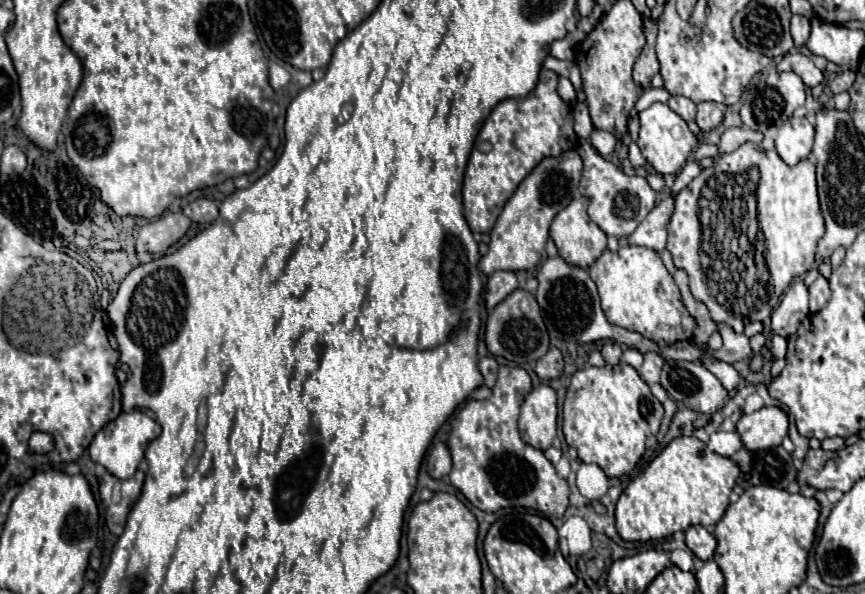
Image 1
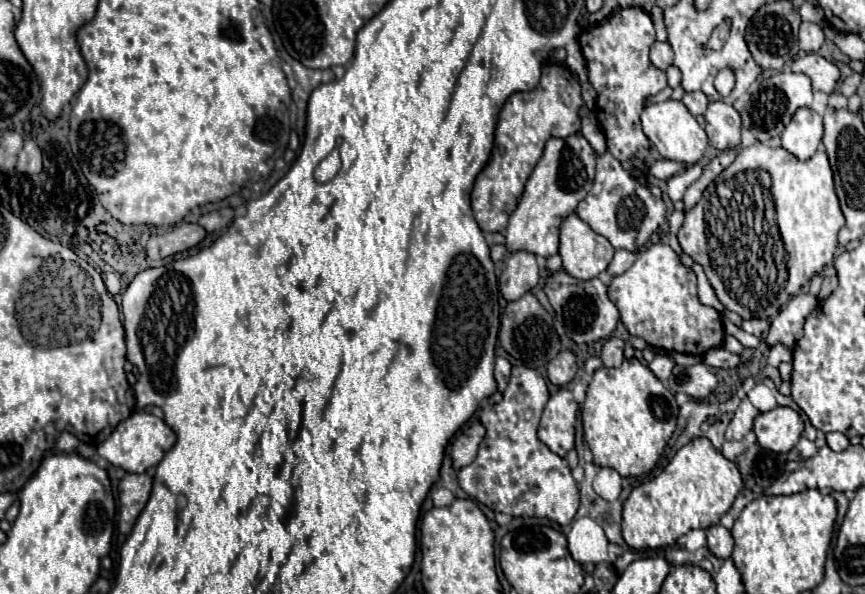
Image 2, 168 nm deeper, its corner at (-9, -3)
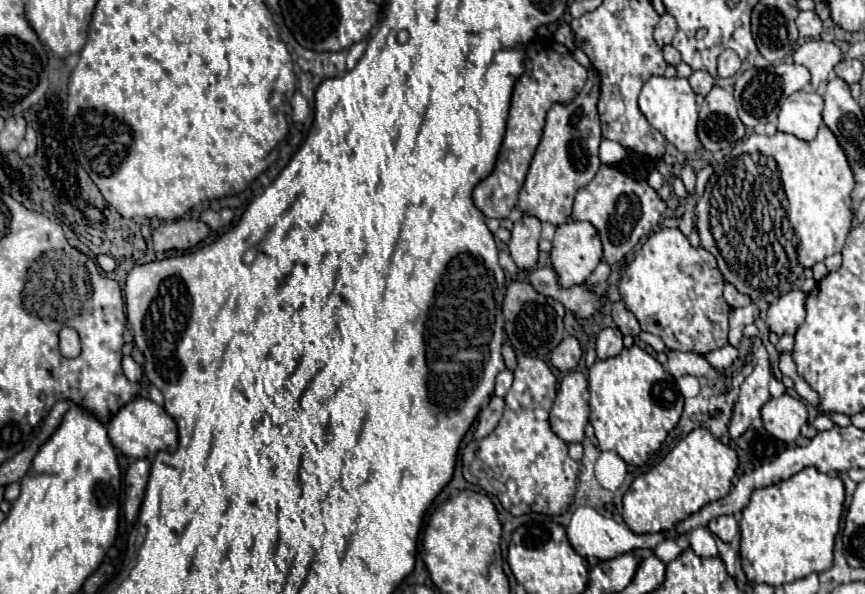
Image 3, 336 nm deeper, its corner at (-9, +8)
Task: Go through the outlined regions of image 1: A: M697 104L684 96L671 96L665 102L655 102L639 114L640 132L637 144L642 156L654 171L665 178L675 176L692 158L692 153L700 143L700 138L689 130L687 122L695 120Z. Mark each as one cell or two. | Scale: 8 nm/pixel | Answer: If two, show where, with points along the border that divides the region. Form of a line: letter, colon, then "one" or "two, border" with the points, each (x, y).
A: two, border (665, 102), (675, 112), (686, 123)

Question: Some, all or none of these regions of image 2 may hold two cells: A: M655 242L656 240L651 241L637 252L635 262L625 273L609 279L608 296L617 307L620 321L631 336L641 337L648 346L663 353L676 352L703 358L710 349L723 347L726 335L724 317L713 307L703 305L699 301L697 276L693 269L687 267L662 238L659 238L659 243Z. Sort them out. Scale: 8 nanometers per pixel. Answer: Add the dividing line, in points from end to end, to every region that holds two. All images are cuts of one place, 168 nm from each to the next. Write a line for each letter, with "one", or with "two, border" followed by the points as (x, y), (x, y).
A: one

